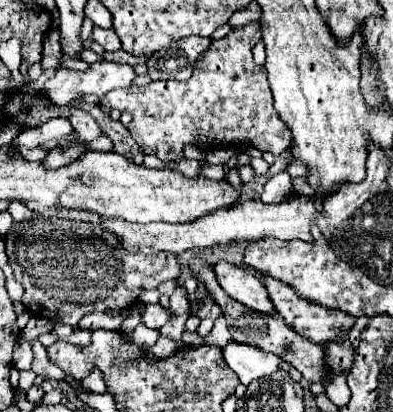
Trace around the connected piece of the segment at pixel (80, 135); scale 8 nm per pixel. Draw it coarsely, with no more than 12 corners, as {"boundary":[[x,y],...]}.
{"boundary":[[72,108],[70,124],[80,142],[90,144],[102,136],[100,126]]}

